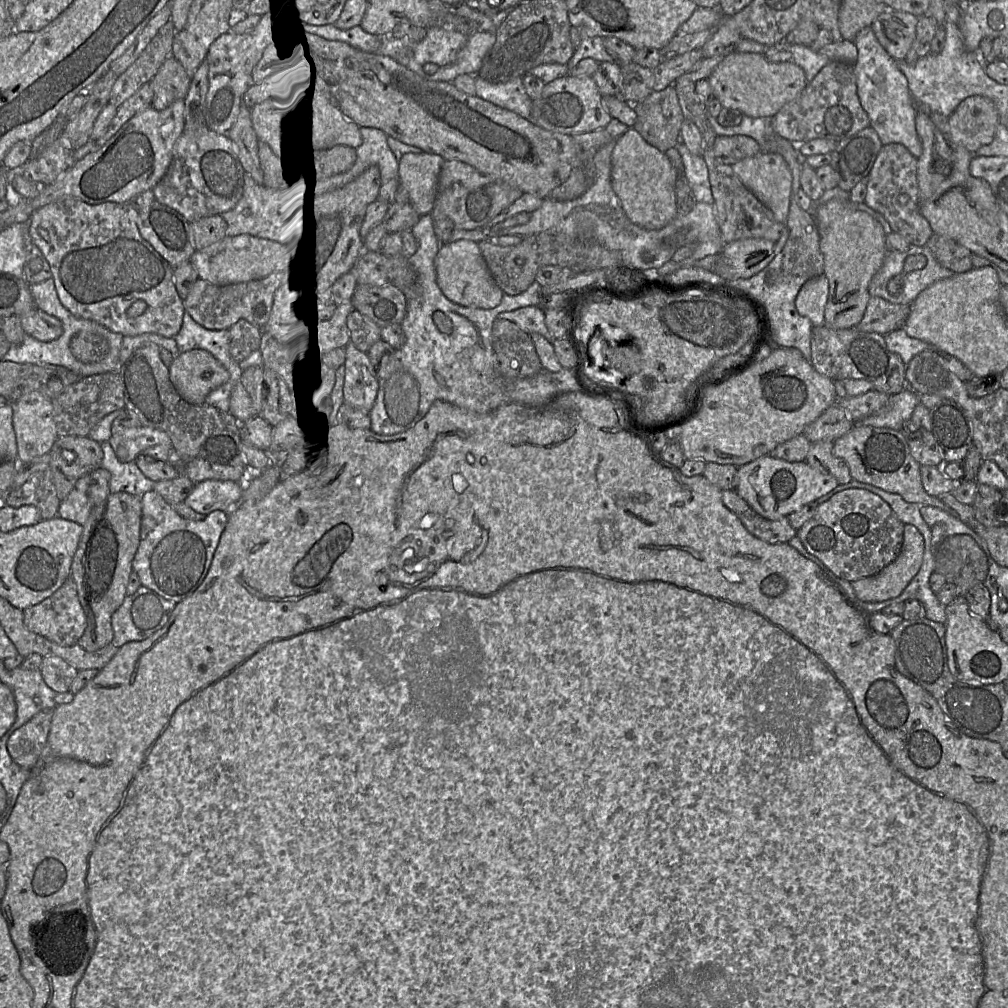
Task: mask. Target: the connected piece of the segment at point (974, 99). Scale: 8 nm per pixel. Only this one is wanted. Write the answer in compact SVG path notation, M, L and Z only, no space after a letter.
M970 96L948 118L948 139L974 154L993 141L998 124L994 102L985 96Z

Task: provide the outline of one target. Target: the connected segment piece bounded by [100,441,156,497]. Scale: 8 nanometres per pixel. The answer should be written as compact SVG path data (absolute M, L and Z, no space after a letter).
M108 441L101 443L103 459L101 468L110 472L110 493L127 492L141 497L154 490L155 483L138 468L135 462L122 463Z

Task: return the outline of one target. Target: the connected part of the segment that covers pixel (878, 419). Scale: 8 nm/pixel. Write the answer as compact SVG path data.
M906 388L898 394L890 395L885 410L880 410L875 415L871 415L855 423L862 426L901 431L903 424L911 419L918 403L920 403L919 395Z

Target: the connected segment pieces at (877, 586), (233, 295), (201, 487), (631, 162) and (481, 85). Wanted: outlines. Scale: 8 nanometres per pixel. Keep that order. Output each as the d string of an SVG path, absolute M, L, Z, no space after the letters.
M905 524L898 556L877 574L851 582L855 596L863 602L897 597L919 571L923 554L923 536L915 526Z
M278 268L262 278L226 285L214 285L198 278L183 300L184 308L198 324L207 329L229 329L240 319L263 329L271 314L280 274L281 269Z
M204 480L195 484L184 503L203 515L209 515L216 510L229 512L240 501L242 491L241 482Z
M632 127L616 138L611 160L611 186L630 221L644 229L659 230L667 226L678 215L676 183L678 173L665 153L650 145Z
M480 76L474 77L476 96L530 120L533 100L525 91L522 77L504 83L491 83Z

